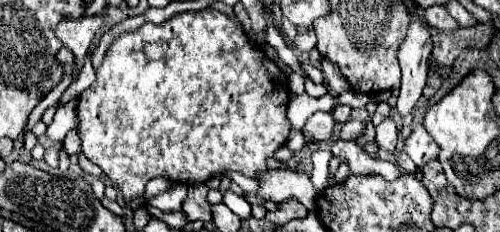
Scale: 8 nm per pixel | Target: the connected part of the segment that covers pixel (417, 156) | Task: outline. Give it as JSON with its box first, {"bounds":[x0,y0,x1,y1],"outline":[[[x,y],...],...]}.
{"bounds":[402,125,438,167],"outline":[[[416,125],[410,137],[404,139],[402,151],[416,163],[416,167],[422,167],[422,163],[428,163],[432,159],[438,159],[438,145],[422,125]]]}

